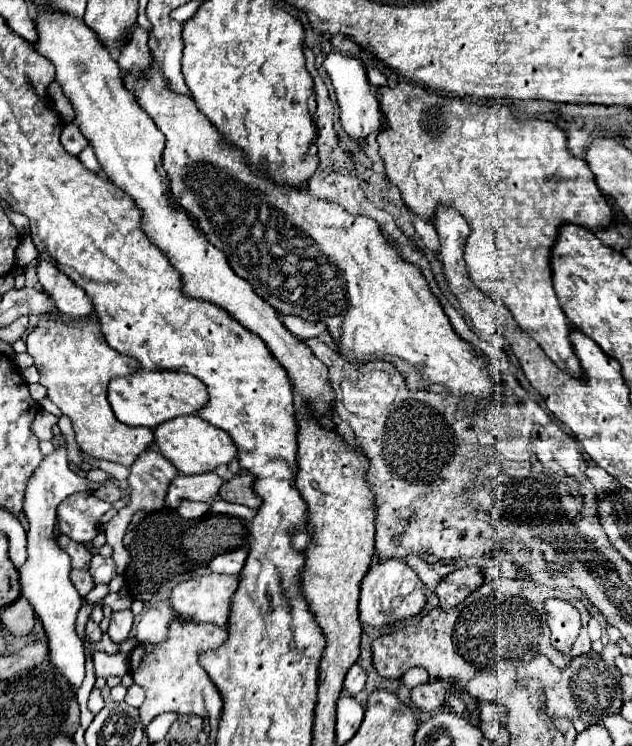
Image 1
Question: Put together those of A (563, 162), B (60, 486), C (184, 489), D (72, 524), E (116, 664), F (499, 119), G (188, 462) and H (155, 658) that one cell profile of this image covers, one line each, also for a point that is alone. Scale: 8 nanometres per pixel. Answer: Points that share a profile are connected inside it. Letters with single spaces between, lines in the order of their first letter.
A F
B
C
D
E
G
H

